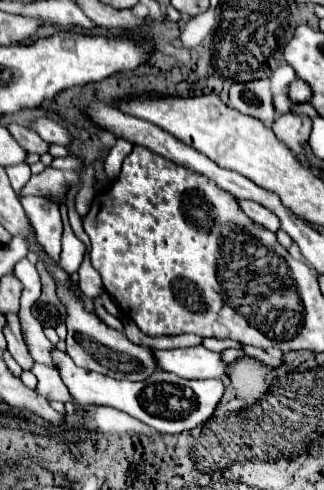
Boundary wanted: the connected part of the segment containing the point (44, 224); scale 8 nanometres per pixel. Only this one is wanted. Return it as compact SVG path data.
M21 196L21 204L25 206L25 212L37 232L39 244L45 248L45 252L59 262L61 252L61 232L63 232L63 220L59 206L49 200L47 196Z

